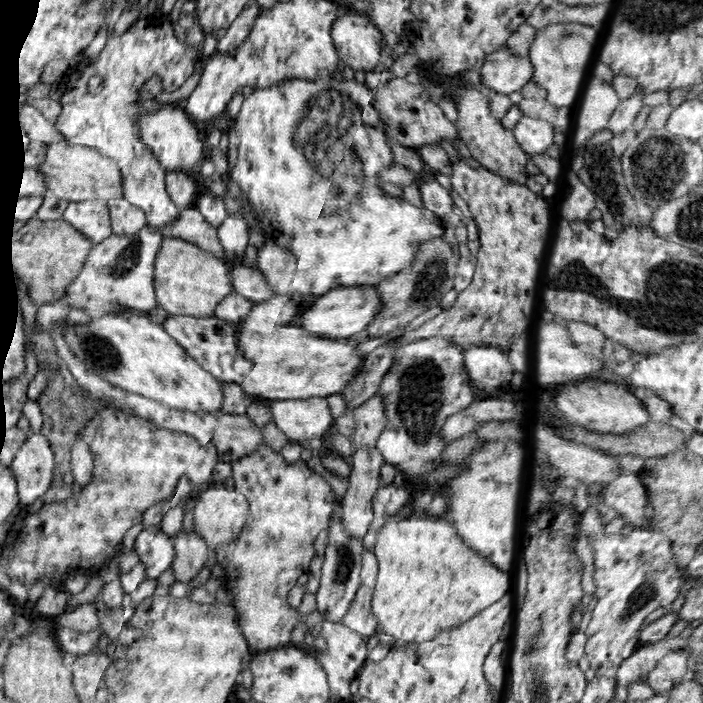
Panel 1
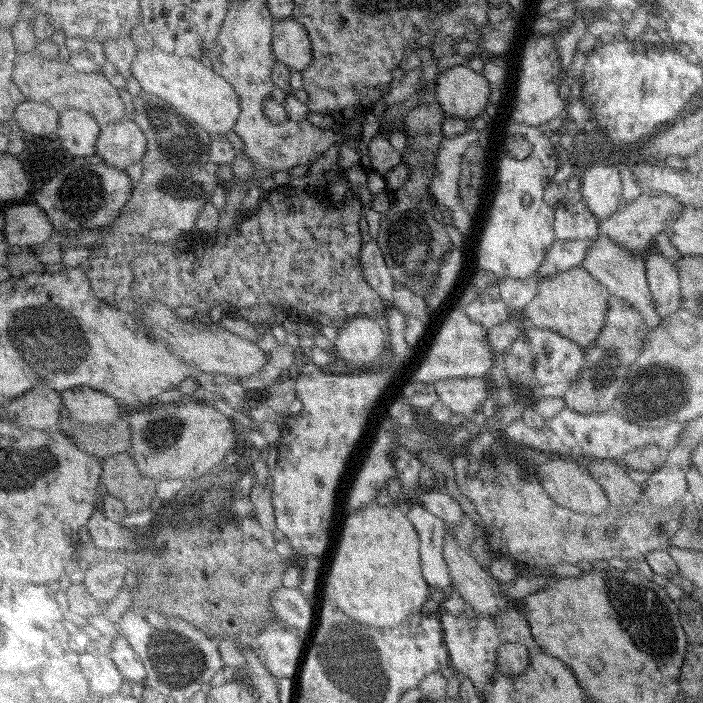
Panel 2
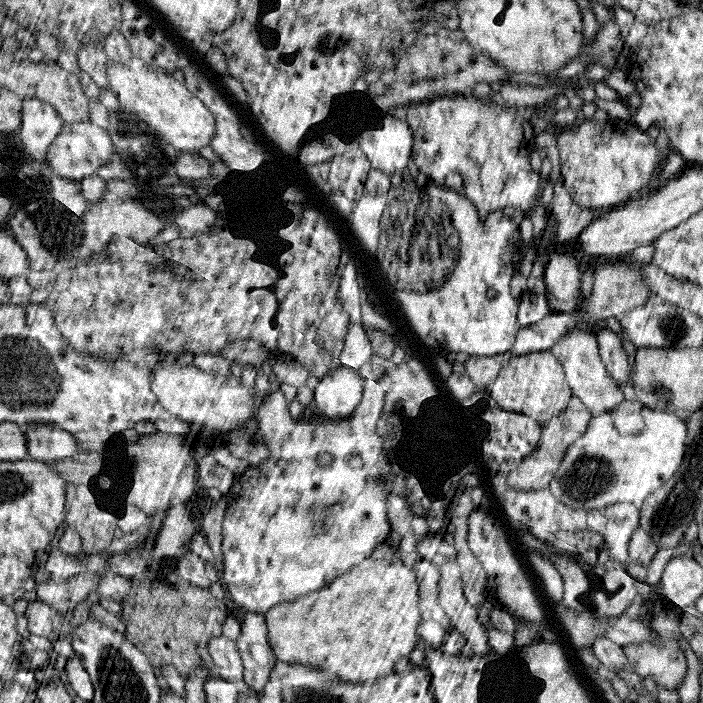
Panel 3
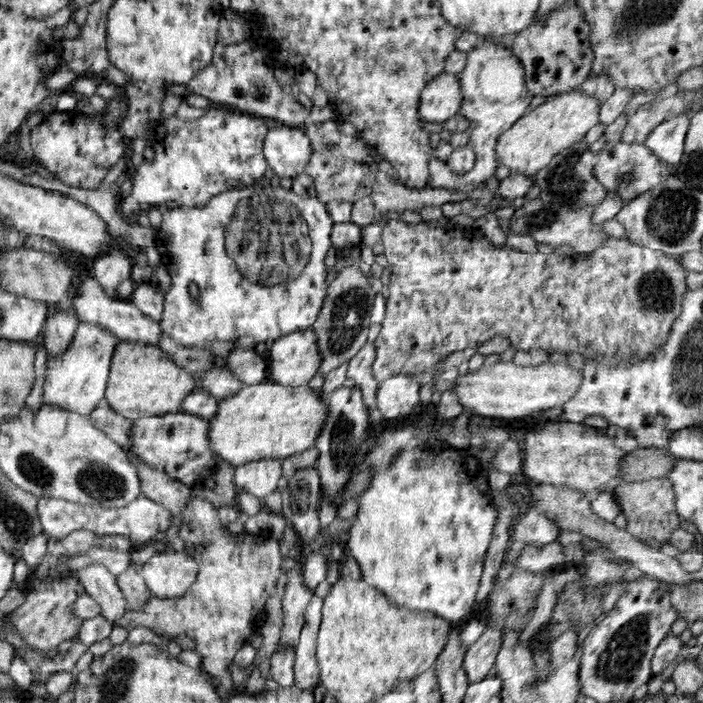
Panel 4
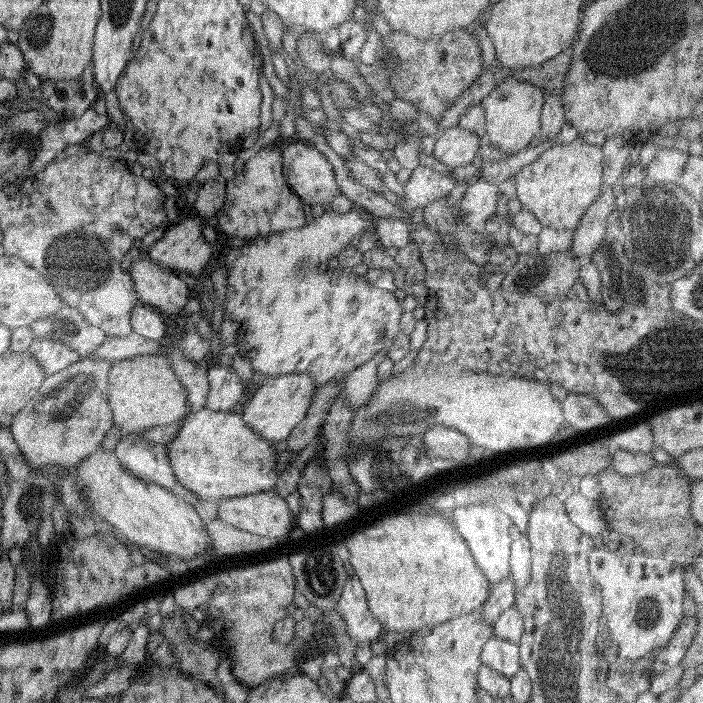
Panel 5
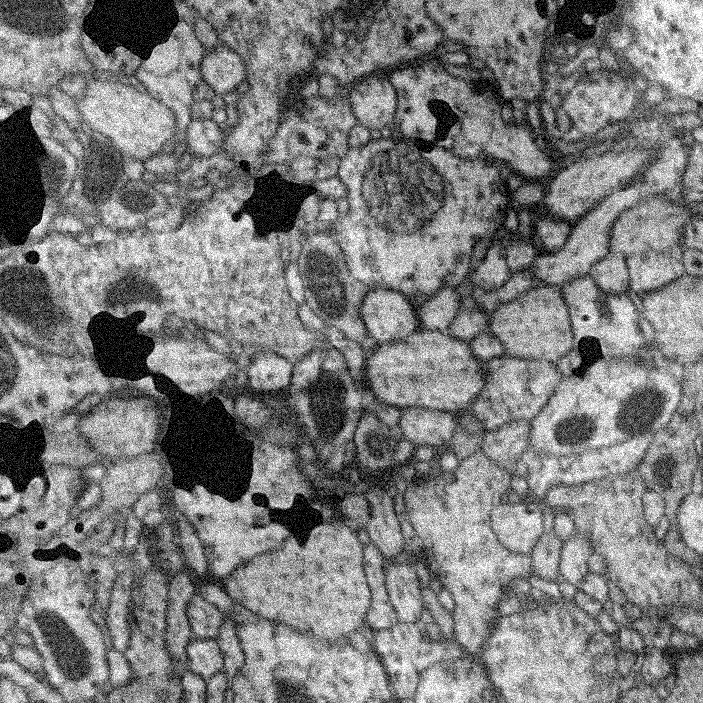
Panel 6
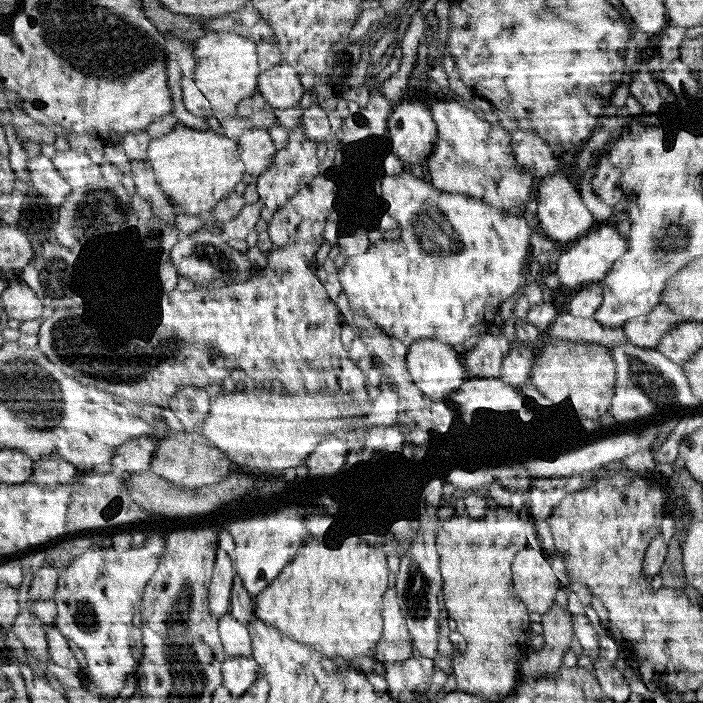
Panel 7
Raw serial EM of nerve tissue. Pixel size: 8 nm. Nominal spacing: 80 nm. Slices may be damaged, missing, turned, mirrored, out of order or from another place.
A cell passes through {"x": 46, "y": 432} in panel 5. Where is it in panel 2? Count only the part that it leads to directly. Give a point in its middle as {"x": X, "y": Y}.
{"x": 625, "y": 275}

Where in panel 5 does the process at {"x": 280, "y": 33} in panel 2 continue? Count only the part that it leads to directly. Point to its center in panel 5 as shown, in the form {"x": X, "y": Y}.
{"x": 454, "y": 148}

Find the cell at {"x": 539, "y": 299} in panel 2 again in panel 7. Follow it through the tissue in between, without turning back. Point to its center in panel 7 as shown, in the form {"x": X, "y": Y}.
{"x": 579, "y": 378}

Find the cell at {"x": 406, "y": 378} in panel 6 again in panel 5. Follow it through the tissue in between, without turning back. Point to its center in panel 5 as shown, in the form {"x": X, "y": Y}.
{"x": 213, "y": 455}

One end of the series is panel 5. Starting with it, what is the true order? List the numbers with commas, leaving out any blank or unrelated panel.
5, 7, 1, 6, 4, 3, 2

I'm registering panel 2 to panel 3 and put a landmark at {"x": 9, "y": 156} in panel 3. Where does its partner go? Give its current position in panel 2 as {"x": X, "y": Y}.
{"x": 54, "y": 156}

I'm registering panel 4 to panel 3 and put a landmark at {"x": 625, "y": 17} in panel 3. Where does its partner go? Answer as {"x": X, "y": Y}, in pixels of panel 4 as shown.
{"x": 69, "y": 9}

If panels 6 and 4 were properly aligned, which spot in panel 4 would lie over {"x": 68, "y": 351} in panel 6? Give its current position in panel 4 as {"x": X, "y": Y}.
{"x": 615, "y": 367}

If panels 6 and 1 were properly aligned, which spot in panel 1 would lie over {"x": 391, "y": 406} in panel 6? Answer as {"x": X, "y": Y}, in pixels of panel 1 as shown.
{"x": 345, "y": 395}

